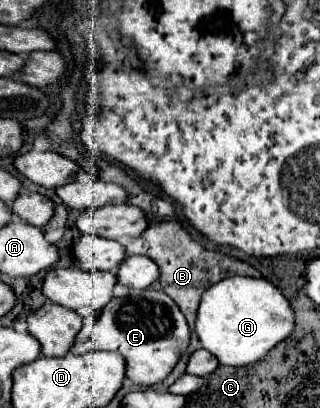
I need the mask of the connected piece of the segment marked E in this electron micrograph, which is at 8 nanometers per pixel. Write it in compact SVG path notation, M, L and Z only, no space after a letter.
M147 289L139 297L115 297L111 299L101 315L87 319L79 331L71 351L75 355L91 353L97 349L119 351L127 361L127 377L137 385L161 383L177 365L181 355L187 351L191 341L191 329L179 305L173 303L163 291Z

